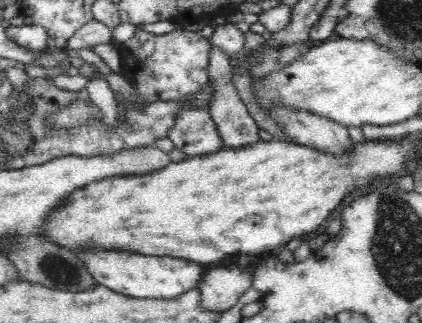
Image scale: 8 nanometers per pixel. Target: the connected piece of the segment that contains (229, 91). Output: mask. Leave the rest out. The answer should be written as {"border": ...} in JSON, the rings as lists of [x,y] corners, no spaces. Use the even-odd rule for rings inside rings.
{"border":[[[213,45],[208,53],[208,58],[208,80],[211,83],[209,114],[217,125],[224,147],[238,147],[257,142],[260,140],[260,135],[258,134],[259,127],[250,114],[248,114],[246,106],[240,100],[240,96],[236,92],[236,87],[232,83],[233,67],[231,67],[230,56]]]}

